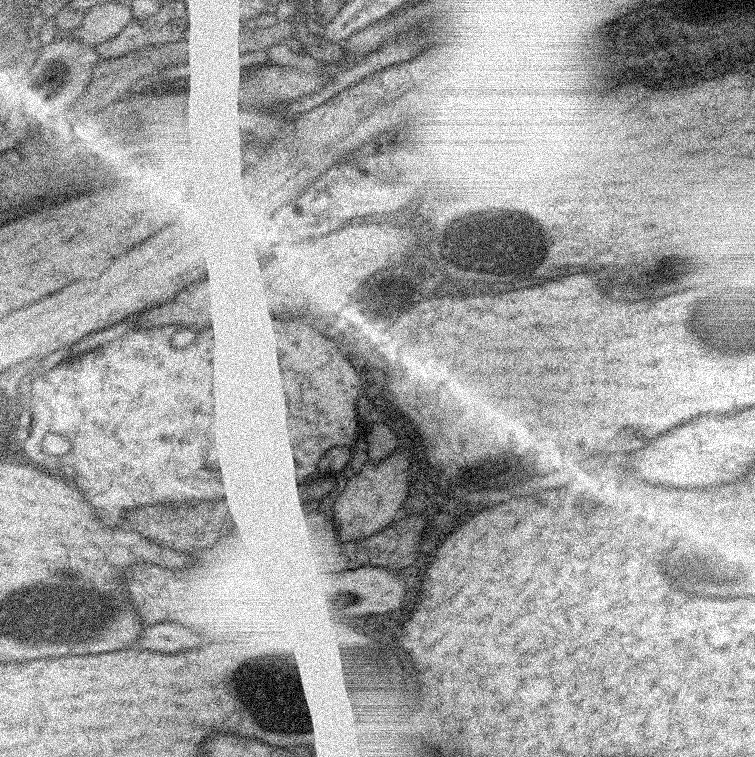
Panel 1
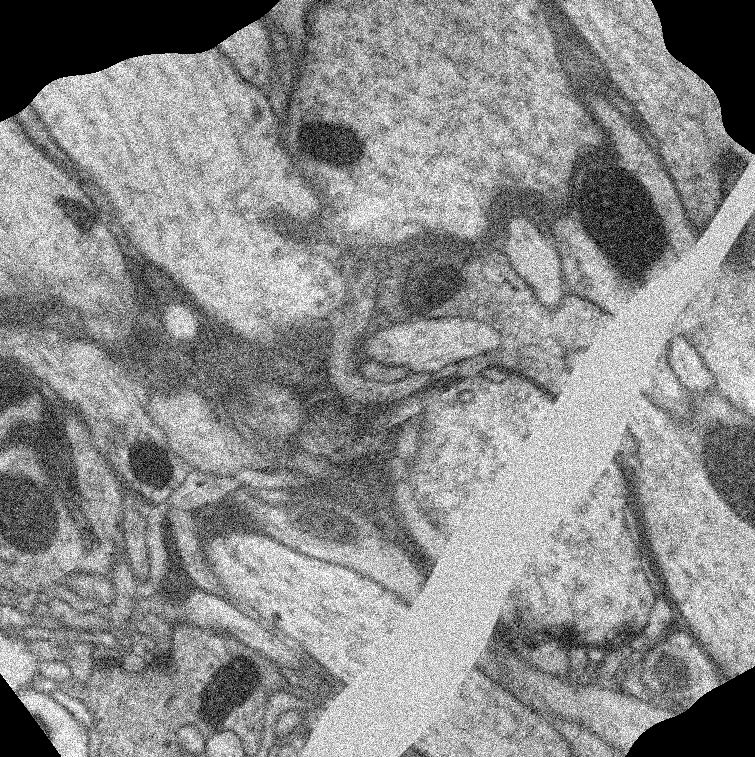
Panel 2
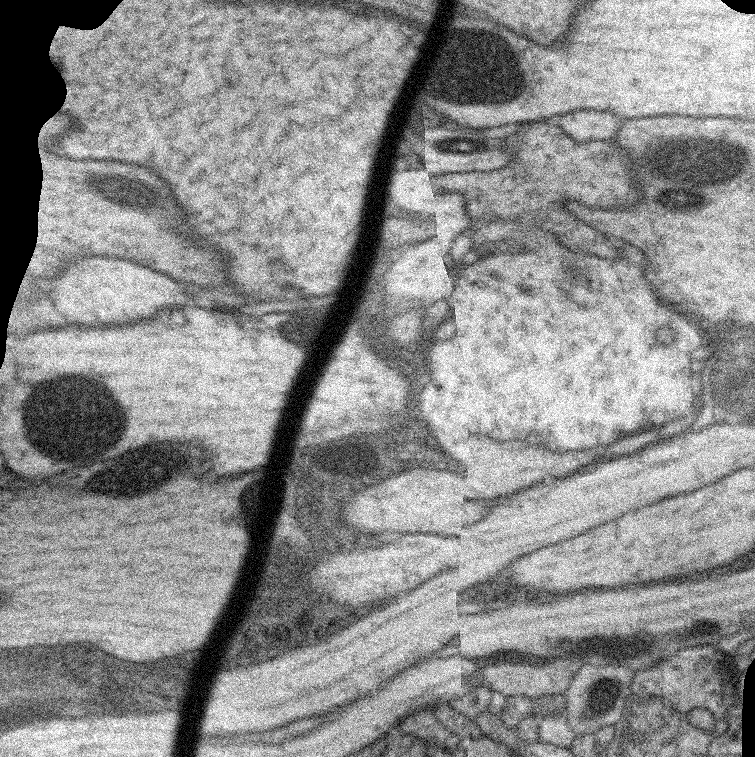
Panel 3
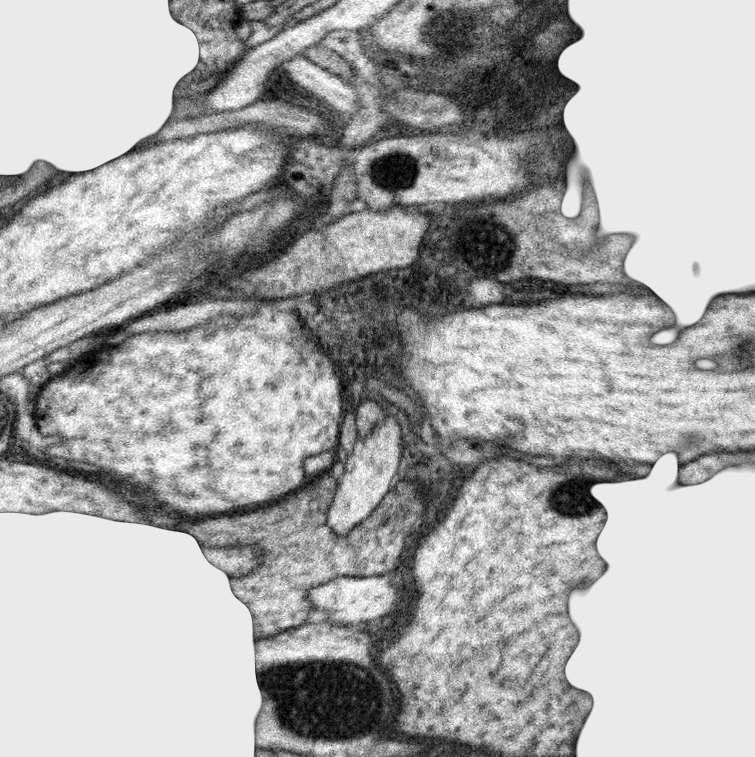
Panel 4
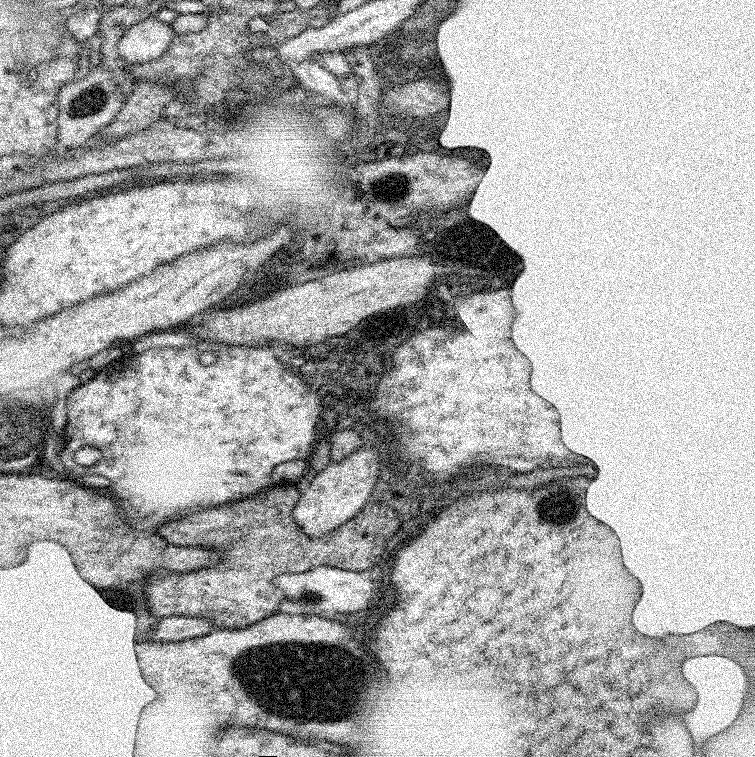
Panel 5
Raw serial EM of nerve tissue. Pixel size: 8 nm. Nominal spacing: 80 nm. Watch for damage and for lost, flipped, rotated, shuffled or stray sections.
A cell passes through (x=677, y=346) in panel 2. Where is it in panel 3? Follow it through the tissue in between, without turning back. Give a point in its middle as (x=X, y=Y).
(x=578, y=124)

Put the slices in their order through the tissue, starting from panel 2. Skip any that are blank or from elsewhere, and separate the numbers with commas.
2, 4, 5, 1, 3

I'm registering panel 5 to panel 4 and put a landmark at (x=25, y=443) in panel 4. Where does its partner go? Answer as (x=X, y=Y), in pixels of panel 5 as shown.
(x=53, y=459)

